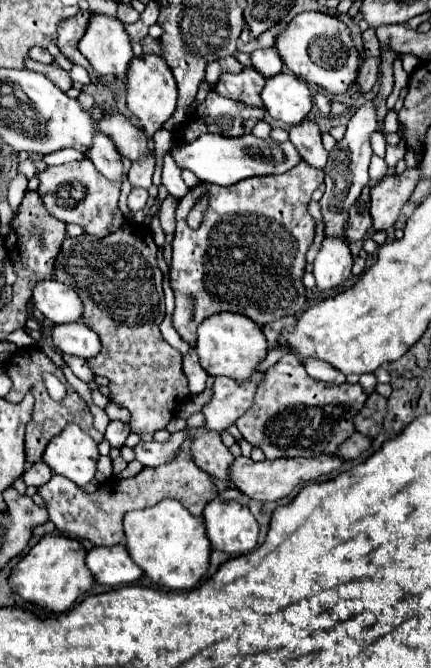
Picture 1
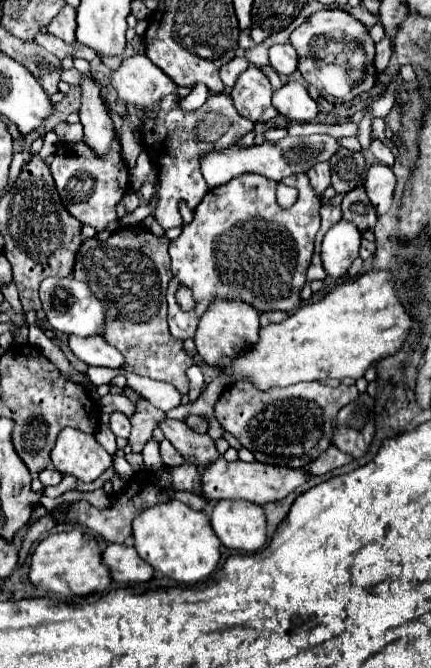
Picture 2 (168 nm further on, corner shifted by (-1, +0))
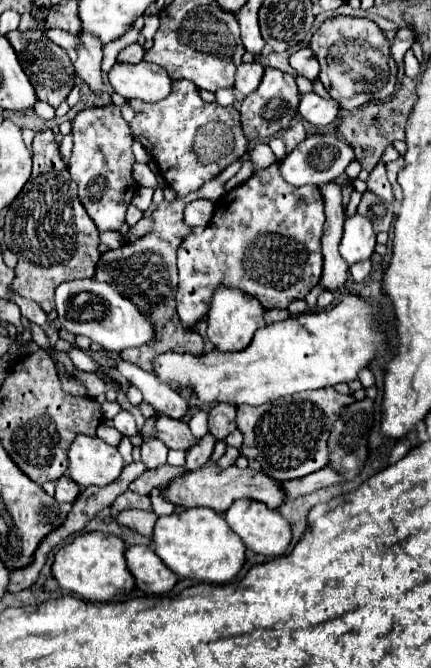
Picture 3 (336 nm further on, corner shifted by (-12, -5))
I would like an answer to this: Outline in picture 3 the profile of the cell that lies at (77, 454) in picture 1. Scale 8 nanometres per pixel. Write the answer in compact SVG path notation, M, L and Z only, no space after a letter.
M78 434L68 450L68 476L80 486L106 486L124 468L124 460L114 446L108 446L98 436Z

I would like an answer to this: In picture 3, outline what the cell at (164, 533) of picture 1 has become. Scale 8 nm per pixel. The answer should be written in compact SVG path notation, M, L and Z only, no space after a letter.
M190 508L182 514L160 516L154 526L154 552L158 558L178 576L192 578L198 582L226 584L230 582L244 564L244 542L228 528L222 514L208 508Z

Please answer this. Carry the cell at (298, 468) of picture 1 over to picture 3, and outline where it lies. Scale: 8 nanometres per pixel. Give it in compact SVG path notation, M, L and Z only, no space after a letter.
M236 464L230 468L218 468L218 466L204 466L200 470L192 470L186 472L182 478L172 480L170 486L166 488L166 498L174 504L182 504L186 508L194 508L194 506L206 506L212 508L216 512L226 512L234 500L240 498L250 498L250 500L258 500L264 502L268 508L278 508L284 498L286 498L286 490L282 488L282 482L270 478L264 472L254 472L252 468L238 468Z

